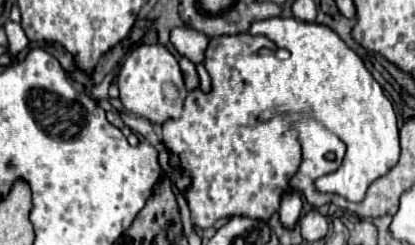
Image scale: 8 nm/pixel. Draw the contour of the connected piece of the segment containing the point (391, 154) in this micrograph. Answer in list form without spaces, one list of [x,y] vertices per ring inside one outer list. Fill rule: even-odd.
[[[283,17],[255,21],[249,33],[211,39],[205,55],[205,69],[209,71],[213,81],[211,93],[205,95],[201,89],[191,91],[185,99],[183,115],[179,119],[169,119],[167,123],[163,123],[163,143],[167,145],[167,149],[171,149],[171,153],[181,157],[183,171],[191,173],[193,179],[193,187],[185,193],[193,225],[205,229],[215,225],[217,219],[231,215],[269,221],[271,215],[279,211],[279,201],[289,189],[289,179],[299,169],[303,157],[301,141],[297,133],[287,125],[287,121],[279,117],[261,121],[261,113],[271,107],[313,107],[313,113],[319,117],[319,121],[323,121],[327,129],[335,131],[335,135],[347,145],[347,153],[339,169],[315,181],[315,187],[323,193],[337,193],[349,201],[363,201],[369,185],[375,179],[383,177],[399,161],[399,129],[391,101],[385,97],[381,85],[367,71],[361,57],[351,51],[329,27]],[[277,47],[285,47],[293,59],[279,61],[275,57]]]

